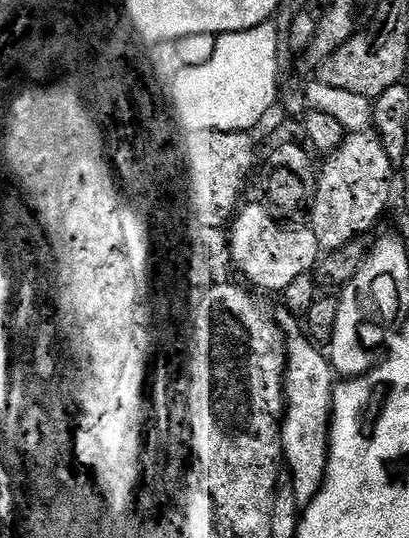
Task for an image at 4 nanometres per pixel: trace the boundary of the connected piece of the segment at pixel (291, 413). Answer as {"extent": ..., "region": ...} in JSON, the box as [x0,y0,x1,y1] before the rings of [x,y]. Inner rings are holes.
{"extent":[279,313,335,505],"region":[[[290,313],[283,315],[283,317],[280,316],[279,326],[282,335],[287,340],[287,354],[285,357],[285,413],[281,420],[281,449],[284,462],[289,462],[289,471],[293,474],[291,486],[297,502],[301,505],[308,505],[320,493],[325,483],[325,470],[329,464],[329,422],[333,420],[335,372],[326,352],[303,334],[303,327],[298,316]]]}

